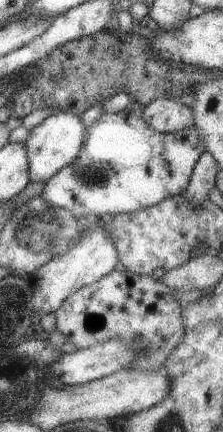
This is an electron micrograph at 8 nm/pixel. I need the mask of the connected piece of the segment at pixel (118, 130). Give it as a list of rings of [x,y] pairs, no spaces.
[[[130,102],[120,111],[99,114],[84,129],[80,153],[45,181],[40,199],[44,199],[50,207],[64,209],[74,217],[85,219],[98,215],[110,218],[116,214],[126,215],[153,206],[166,197],[181,195],[188,185],[196,159],[205,151],[201,131],[197,127],[166,133],[154,131],[142,121],[142,110],[143,106],[139,103]]]

